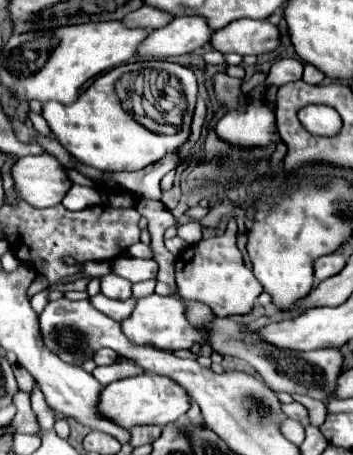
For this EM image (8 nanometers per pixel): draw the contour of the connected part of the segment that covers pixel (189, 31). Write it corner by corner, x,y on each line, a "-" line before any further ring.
177,17
167,27
155,29
137,47
139,57
185,55
209,43
213,31
203,17

